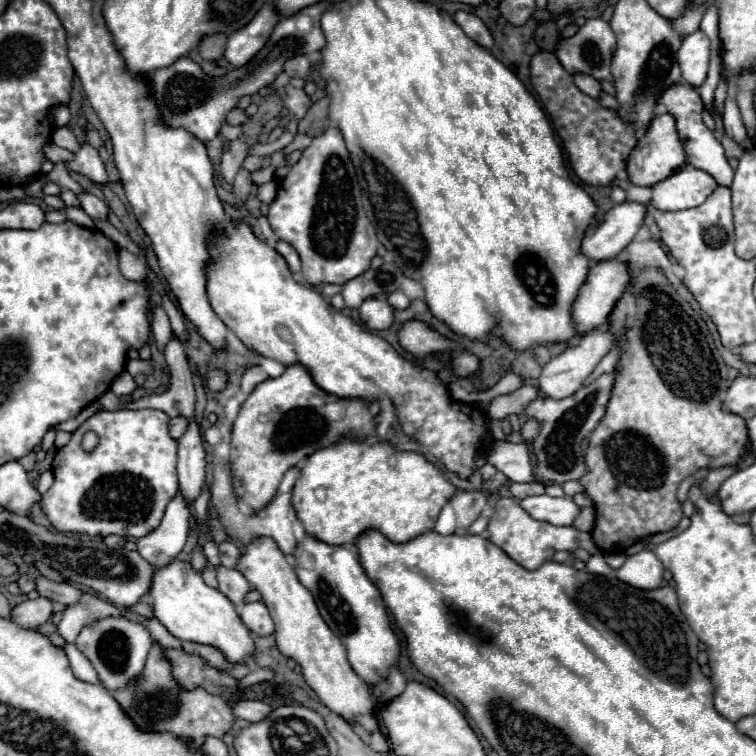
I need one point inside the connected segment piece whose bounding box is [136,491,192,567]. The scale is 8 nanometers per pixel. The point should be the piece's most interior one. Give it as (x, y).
(162, 545)

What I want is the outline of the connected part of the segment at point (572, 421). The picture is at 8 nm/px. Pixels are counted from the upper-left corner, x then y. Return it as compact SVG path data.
M604 373L596 381L592 381L586 387L580 387L574 395L570 395L566 399L556 401L556 399L550 399L550 397L538 397L526 407L524 415L532 417L540 423L540 433L532 441L534 481L540 483L540 479L546 479L546 481L562 485L570 479L580 479L586 473L580 443L592 433L592 429L604 417L608 397L612 395L614 379L616 379L616 373Z

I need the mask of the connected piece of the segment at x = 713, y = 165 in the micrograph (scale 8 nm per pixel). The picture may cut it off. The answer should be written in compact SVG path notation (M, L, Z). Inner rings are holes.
M676 83L676 85L670 85L668 89L662 89L656 95L656 103L664 105L666 111L676 119L676 129L678 129L678 135L680 135L680 139L684 143L688 165L692 165L696 169L702 169L702 171L708 171L718 181L718 185L732 187L734 171L730 169L730 165L726 161L724 147L714 139L712 131L708 127L704 127L704 121L702 121L704 105L702 105L702 99L700 99L698 91L692 85L680 85L680 83Z

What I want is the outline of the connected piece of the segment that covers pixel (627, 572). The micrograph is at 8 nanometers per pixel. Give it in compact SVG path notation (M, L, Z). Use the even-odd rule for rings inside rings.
M644 549L636 555L630 555L626 563L616 571L616 577L636 589L658 589L662 583L664 565L660 565L660 559Z

